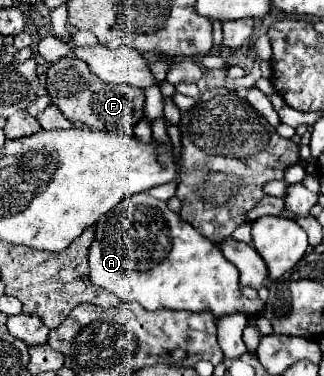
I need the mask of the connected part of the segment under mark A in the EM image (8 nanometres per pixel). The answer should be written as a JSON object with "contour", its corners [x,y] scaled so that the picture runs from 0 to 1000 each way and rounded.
{"contour":[[[460,513],[380,529],[336,572],[299,588],[275,715],[287,758],[343,774],[373,801],[423,801],[454,827],[497,816],[583,832],[645,827],[664,848],[682,848],[719,832],[787,843],[818,816],[806,795],[750,790],[738,721],[682,678],[676,652],[651,646],[596,598],[534,566],[515,540]]]}

